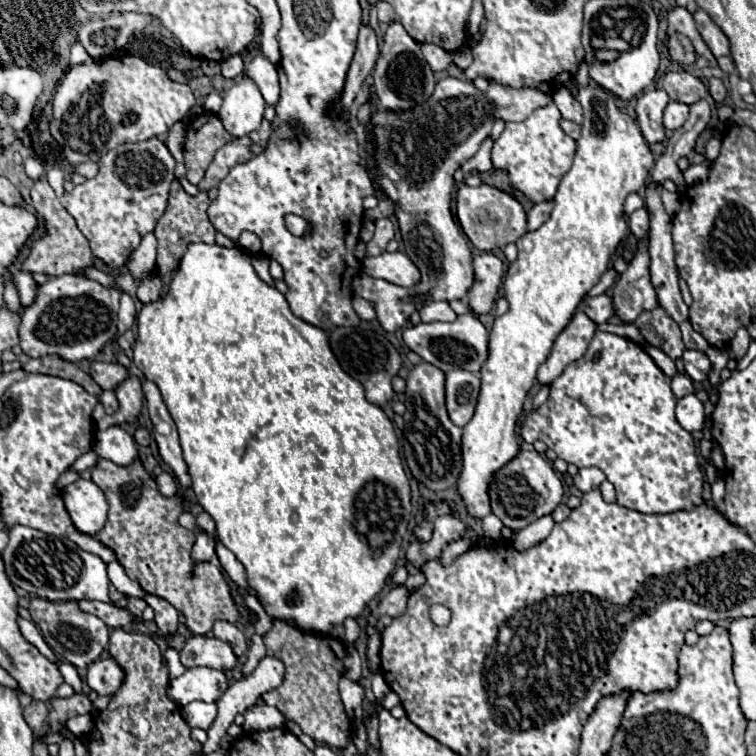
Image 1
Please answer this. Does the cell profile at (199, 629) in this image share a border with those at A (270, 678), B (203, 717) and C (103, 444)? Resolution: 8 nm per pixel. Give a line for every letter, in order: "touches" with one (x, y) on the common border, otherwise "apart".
A: apart
B: apart
C: touches (117, 463)

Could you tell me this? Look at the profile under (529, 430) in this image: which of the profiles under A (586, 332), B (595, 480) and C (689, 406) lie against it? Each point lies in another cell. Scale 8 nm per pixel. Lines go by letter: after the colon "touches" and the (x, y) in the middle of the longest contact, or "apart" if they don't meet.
A: touches (576, 360)
B: touches (596, 467)
C: touches (678, 420)

